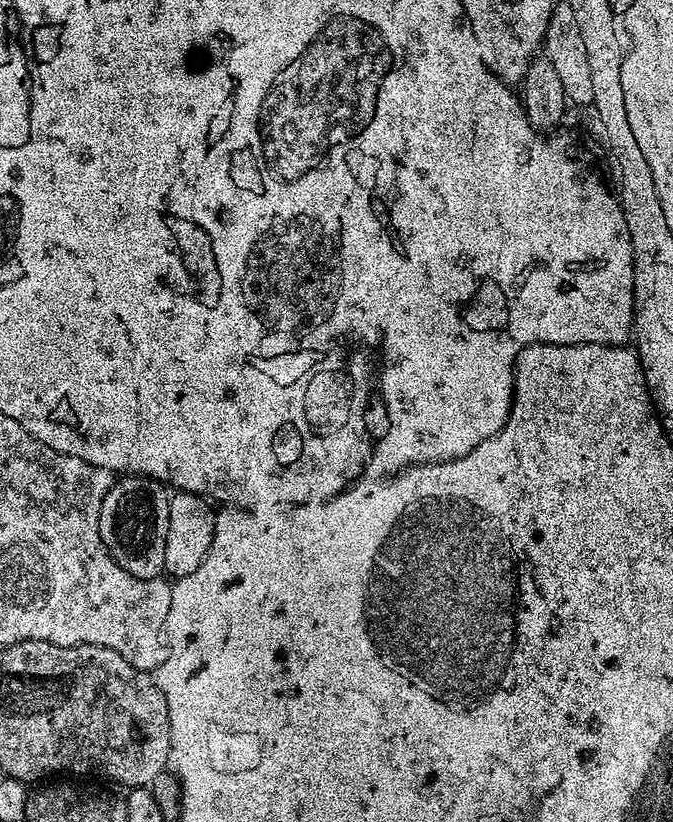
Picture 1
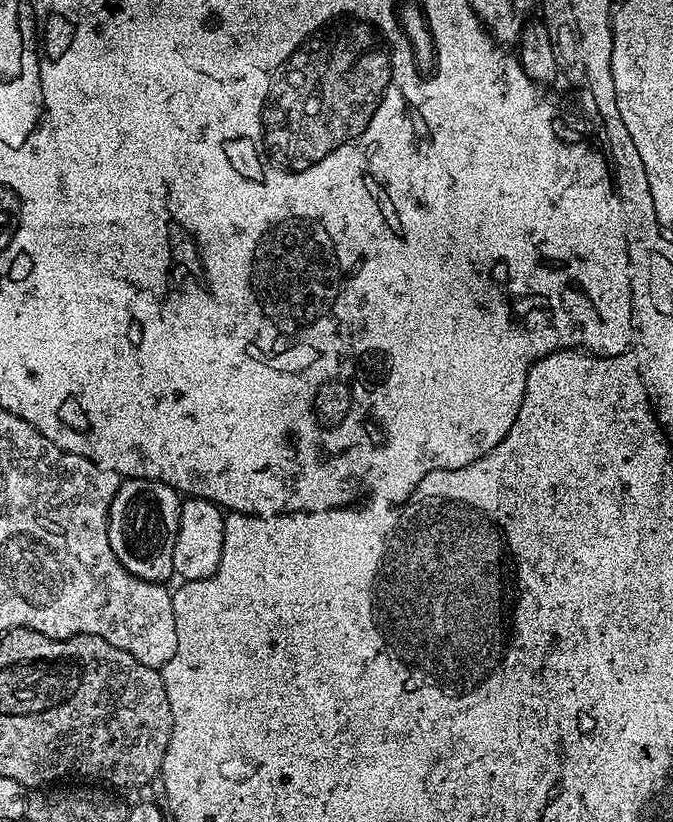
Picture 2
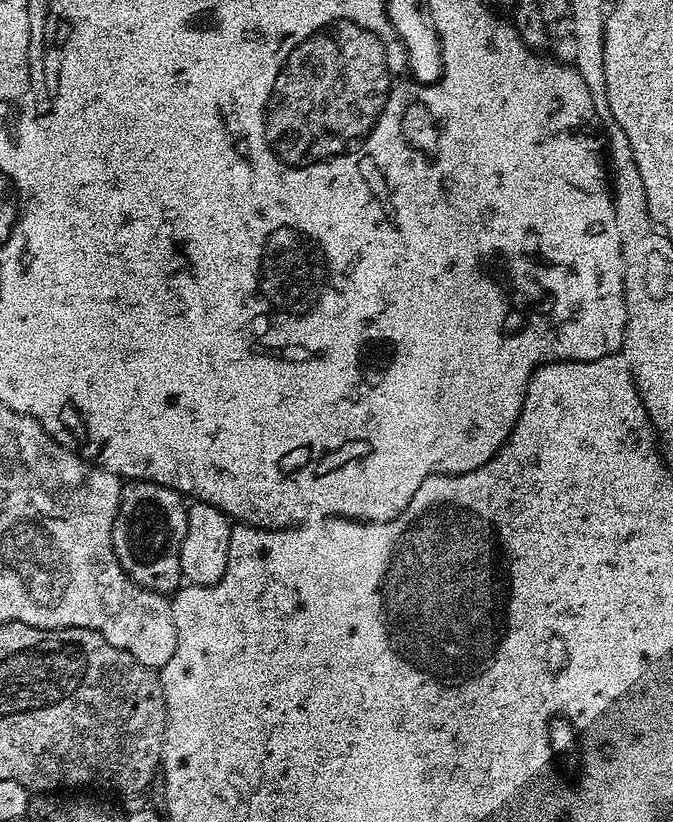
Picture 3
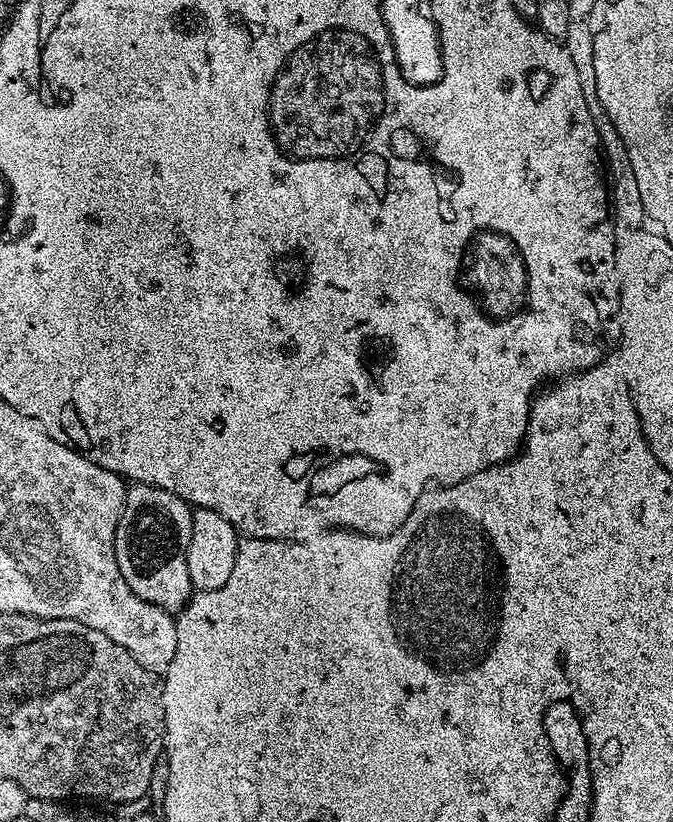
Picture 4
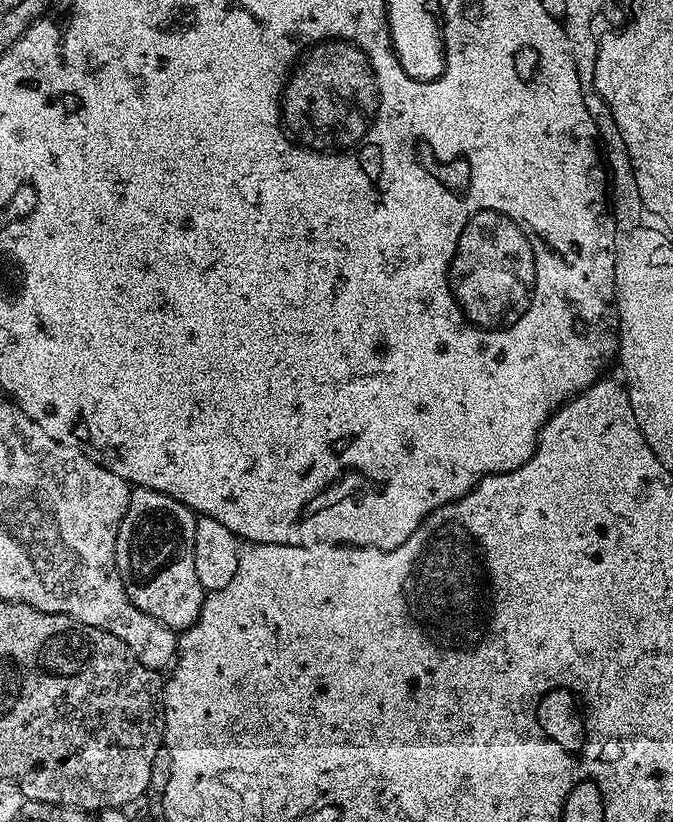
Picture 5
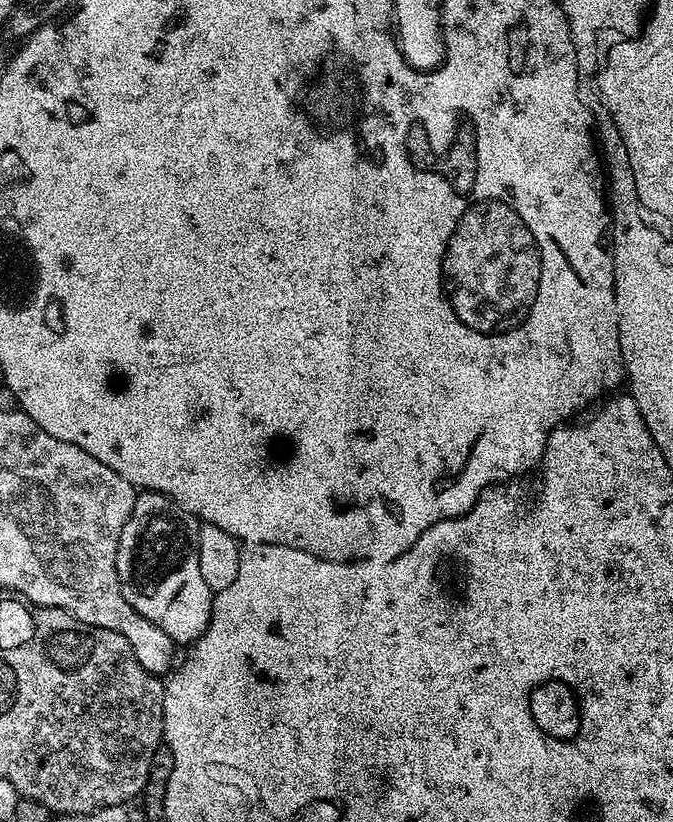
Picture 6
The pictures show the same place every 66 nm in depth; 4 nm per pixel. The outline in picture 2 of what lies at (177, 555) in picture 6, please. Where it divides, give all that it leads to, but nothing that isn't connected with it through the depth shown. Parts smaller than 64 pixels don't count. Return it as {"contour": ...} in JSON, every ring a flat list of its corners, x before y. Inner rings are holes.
{"contour":[[125,479,121,483,108,511,108,533,118,562,122,562,130,574,155,584,173,579,174,542,178,534,181,503,178,493,162,482]]}

